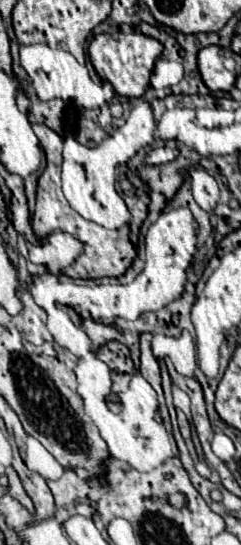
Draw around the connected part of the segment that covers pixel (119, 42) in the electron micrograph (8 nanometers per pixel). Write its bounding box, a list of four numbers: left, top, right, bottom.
[89,32,163,98]

